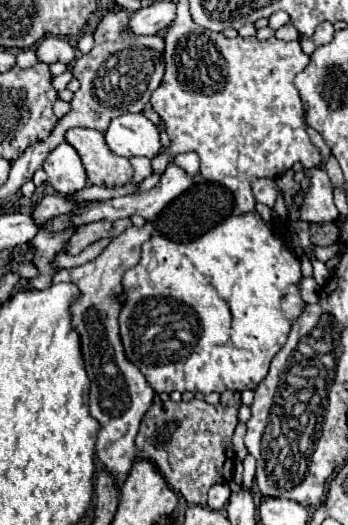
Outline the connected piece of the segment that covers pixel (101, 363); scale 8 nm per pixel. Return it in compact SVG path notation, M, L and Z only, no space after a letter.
M146 223L140 227L128 227L122 235L110 241L110 245L92 261L72 267L72 269L58 269L52 275L52 281L72 281L80 289L80 299L72 303L72 325L80 333L82 339L82 353L86 361L86 371L92 381L90 387L90 415L102 425L96 443L96 455L102 461L102 467L108 469L114 477L118 487L124 483L132 461L136 459L136 433L140 421L152 401L156 399L156 391L150 387L146 377L132 365L124 353L120 329L118 329L118 313L120 303L114 299L122 293L122 275L140 261L140 247L144 241L150 239L154 227Z

